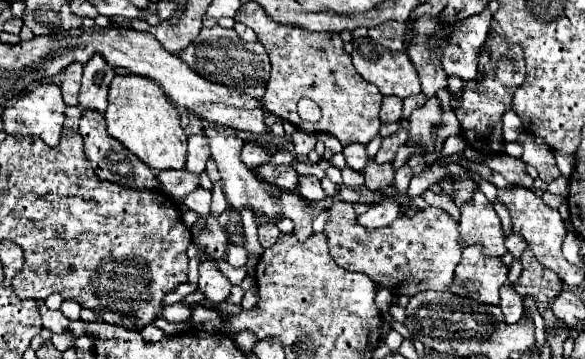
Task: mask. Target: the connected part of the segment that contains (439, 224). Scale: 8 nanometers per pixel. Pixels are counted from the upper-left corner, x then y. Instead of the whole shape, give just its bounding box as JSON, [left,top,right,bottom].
[324,203,462,295]

